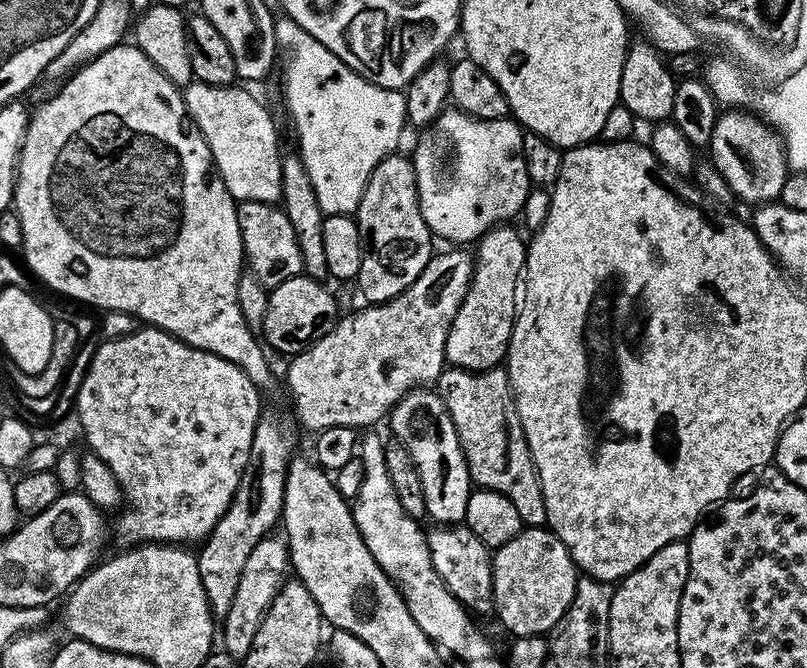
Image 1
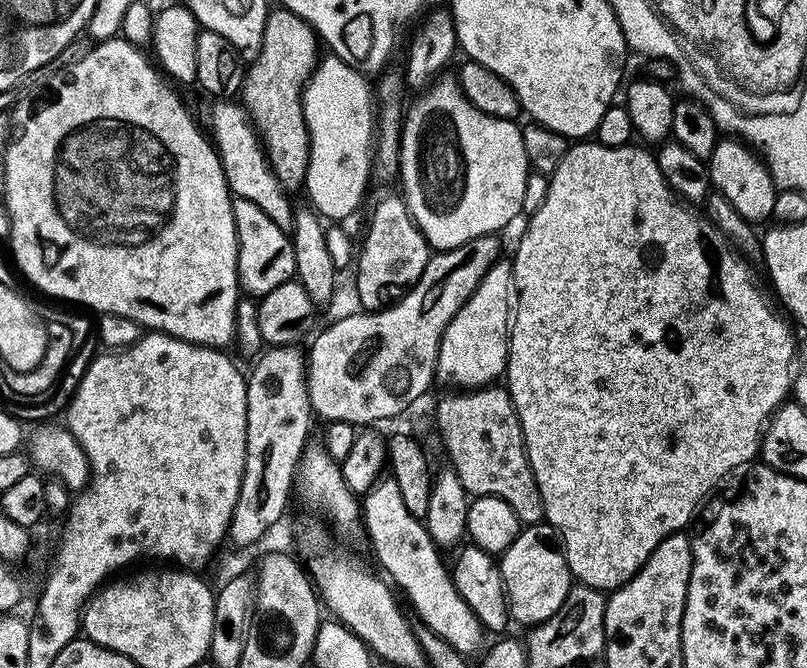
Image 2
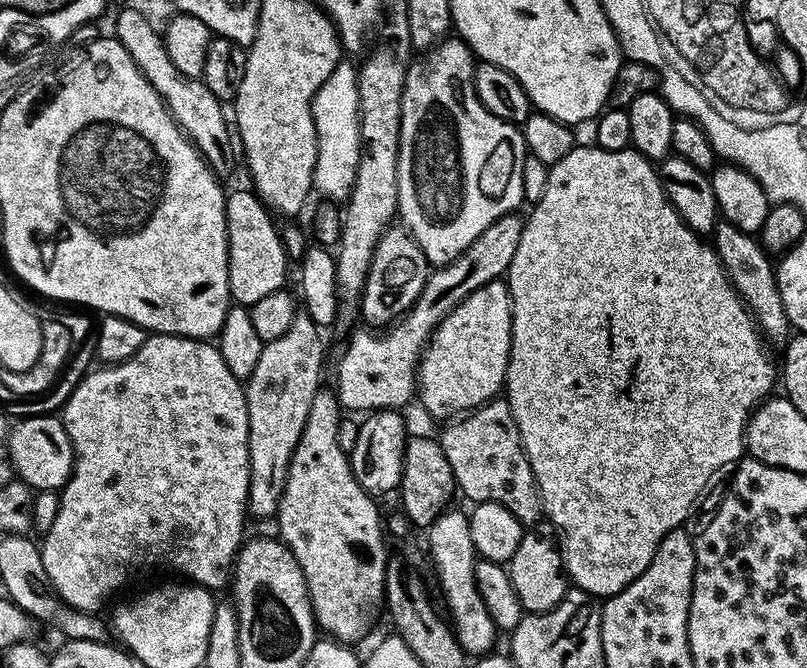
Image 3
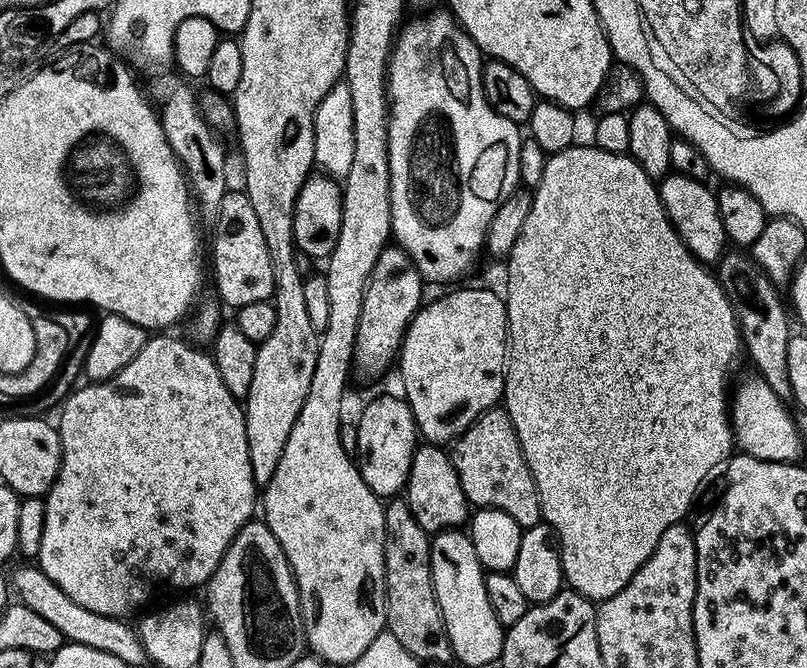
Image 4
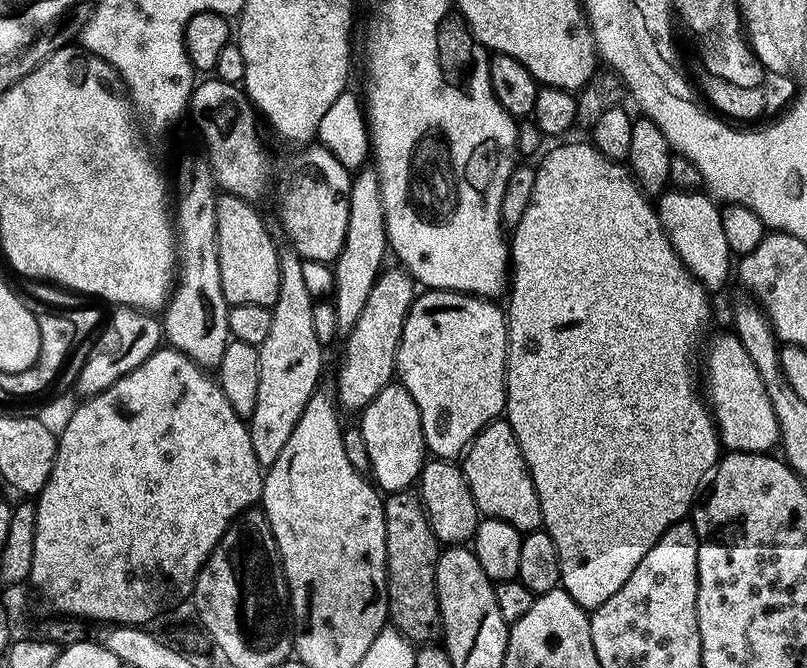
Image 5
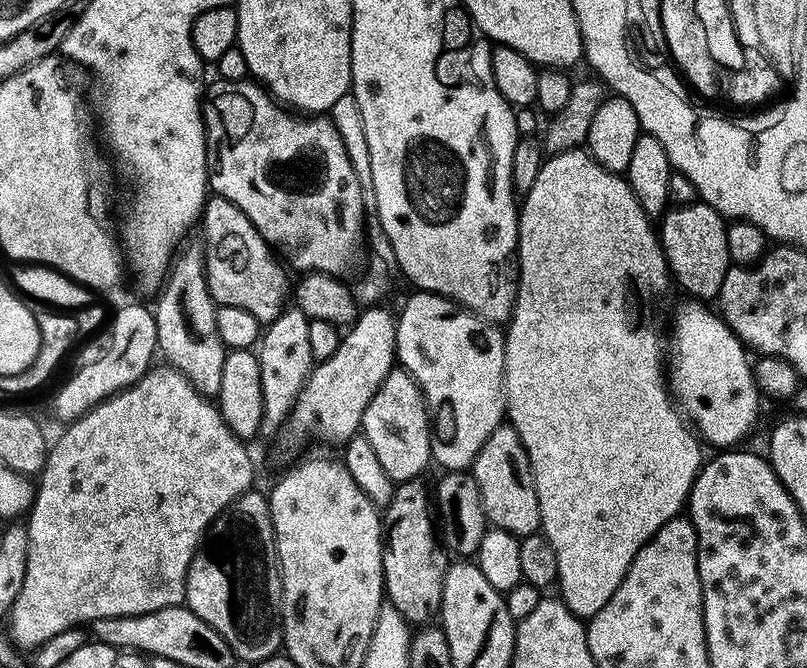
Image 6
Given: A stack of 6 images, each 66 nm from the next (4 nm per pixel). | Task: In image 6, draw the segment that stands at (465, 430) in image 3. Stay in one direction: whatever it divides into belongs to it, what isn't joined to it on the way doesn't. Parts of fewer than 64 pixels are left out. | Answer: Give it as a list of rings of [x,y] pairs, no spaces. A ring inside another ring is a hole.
[[[504,422],[482,442],[482,450],[474,458],[470,475],[476,481],[485,521],[492,528],[506,530],[512,536],[535,536],[541,531],[538,494],[526,450],[512,425]]]

